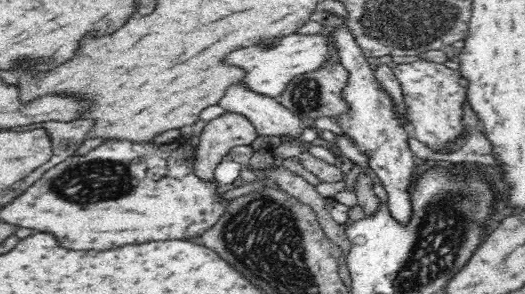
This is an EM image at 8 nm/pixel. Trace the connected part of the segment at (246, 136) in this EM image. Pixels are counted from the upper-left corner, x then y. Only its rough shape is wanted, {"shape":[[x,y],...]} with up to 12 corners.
{"shape":[[226,112],[203,126],[193,162],[207,182],[230,150],[258,137],[244,115]]}

